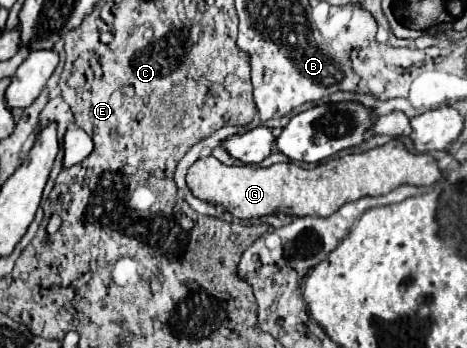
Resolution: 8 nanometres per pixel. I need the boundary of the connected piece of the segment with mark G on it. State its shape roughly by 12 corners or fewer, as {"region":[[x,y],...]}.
{"region":[[401,141],[323,161],[189,169],[197,199],[237,219],[327,217],[441,171]]}

